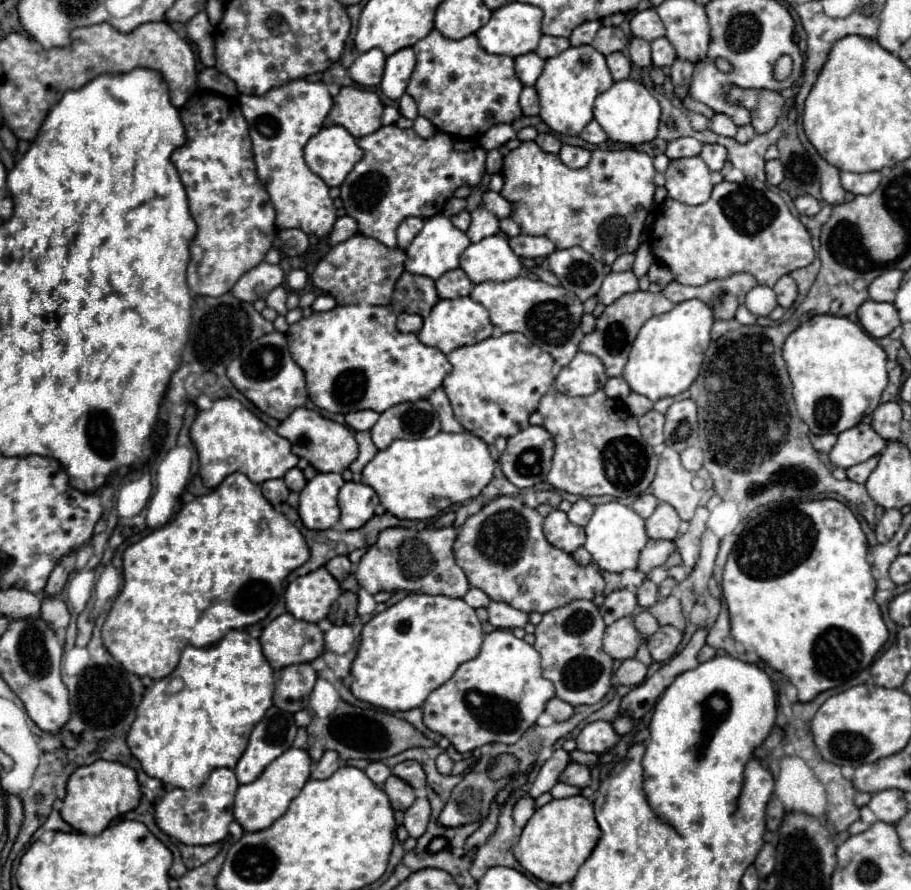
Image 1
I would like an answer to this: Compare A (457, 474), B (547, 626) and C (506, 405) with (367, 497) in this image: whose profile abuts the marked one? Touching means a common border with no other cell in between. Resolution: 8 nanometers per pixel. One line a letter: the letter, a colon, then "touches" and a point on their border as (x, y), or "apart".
A: touches (372, 489)
B: apart
C: apart

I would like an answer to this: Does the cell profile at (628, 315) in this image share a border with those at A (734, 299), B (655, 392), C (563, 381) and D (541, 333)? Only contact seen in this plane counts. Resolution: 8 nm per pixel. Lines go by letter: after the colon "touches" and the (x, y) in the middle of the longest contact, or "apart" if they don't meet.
A: touches (667, 297)
B: touches (638, 332)
C: touches (598, 359)
D: touches (580, 342)

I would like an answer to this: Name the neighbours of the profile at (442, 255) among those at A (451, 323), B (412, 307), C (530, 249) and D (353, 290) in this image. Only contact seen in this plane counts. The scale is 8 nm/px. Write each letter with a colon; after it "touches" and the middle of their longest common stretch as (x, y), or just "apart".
A: apart
B: touches (420, 275)
C: apart
D: touches (405, 260)

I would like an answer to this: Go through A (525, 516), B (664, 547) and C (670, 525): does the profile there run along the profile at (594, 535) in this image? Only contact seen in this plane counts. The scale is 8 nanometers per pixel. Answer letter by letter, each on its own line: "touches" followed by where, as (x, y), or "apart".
A: touches (597, 566)
B: touches (640, 552)
C: touches (645, 530)

